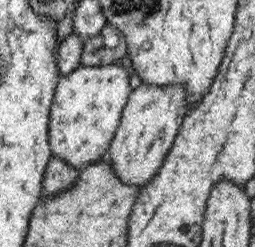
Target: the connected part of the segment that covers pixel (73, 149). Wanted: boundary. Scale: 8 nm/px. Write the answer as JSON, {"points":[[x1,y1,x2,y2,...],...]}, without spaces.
{"points":[[126,61,97,66,80,64,70,74,59,78,49,114,51,156,61,158,76,170,84,170,88,162,105,160,104,152,107,152,114,138,133,91,130,71]]}

